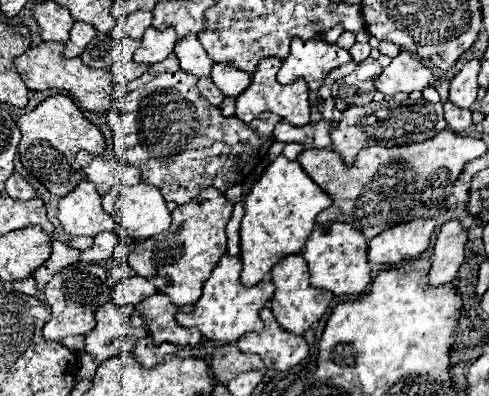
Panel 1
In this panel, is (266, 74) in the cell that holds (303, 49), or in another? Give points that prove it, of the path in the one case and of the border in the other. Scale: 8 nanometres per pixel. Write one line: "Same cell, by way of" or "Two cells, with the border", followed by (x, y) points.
Two cells, with the border (282, 61), (277, 75), (278, 82), (288, 85), (302, 79), (306, 81), (311, 91)

